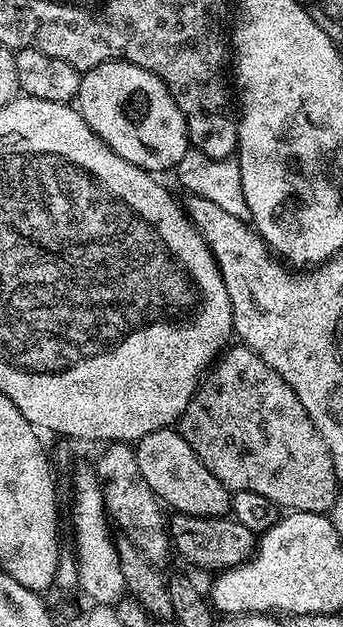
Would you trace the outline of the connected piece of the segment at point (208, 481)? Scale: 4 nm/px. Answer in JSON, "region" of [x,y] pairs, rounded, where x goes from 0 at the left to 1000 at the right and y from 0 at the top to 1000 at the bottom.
{"region":[[[504,681],[455,683],[411,697],[399,703],[391,722],[397,738],[408,742],[408,756],[420,756],[420,769],[431,769],[449,789],[487,812],[563,823],[656,823],[668,818],[676,786],[636,767],[630,756],[618,756],[618,750],[606,750],[606,743],[595,743],[595,737],[583,737],[574,721],[560,718],[560,711],[548,711],[548,705],[536,705],[531,694]]]}

